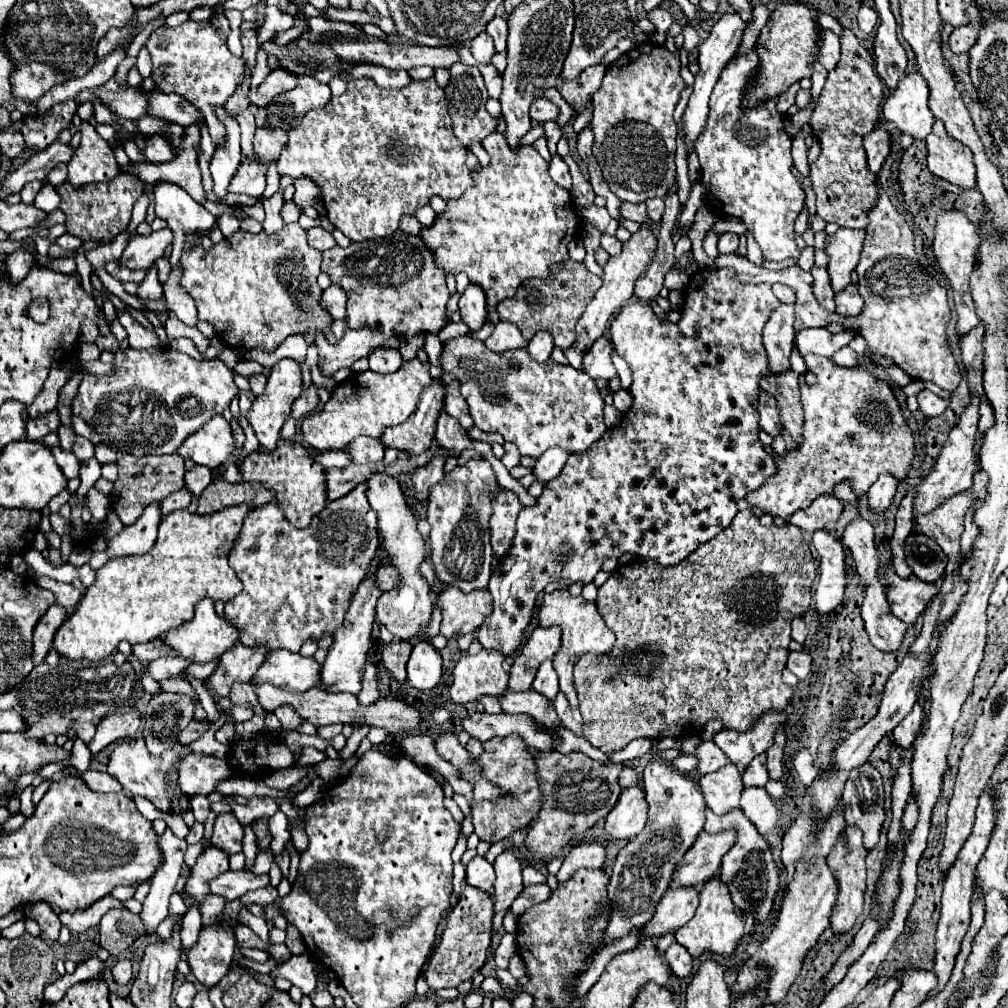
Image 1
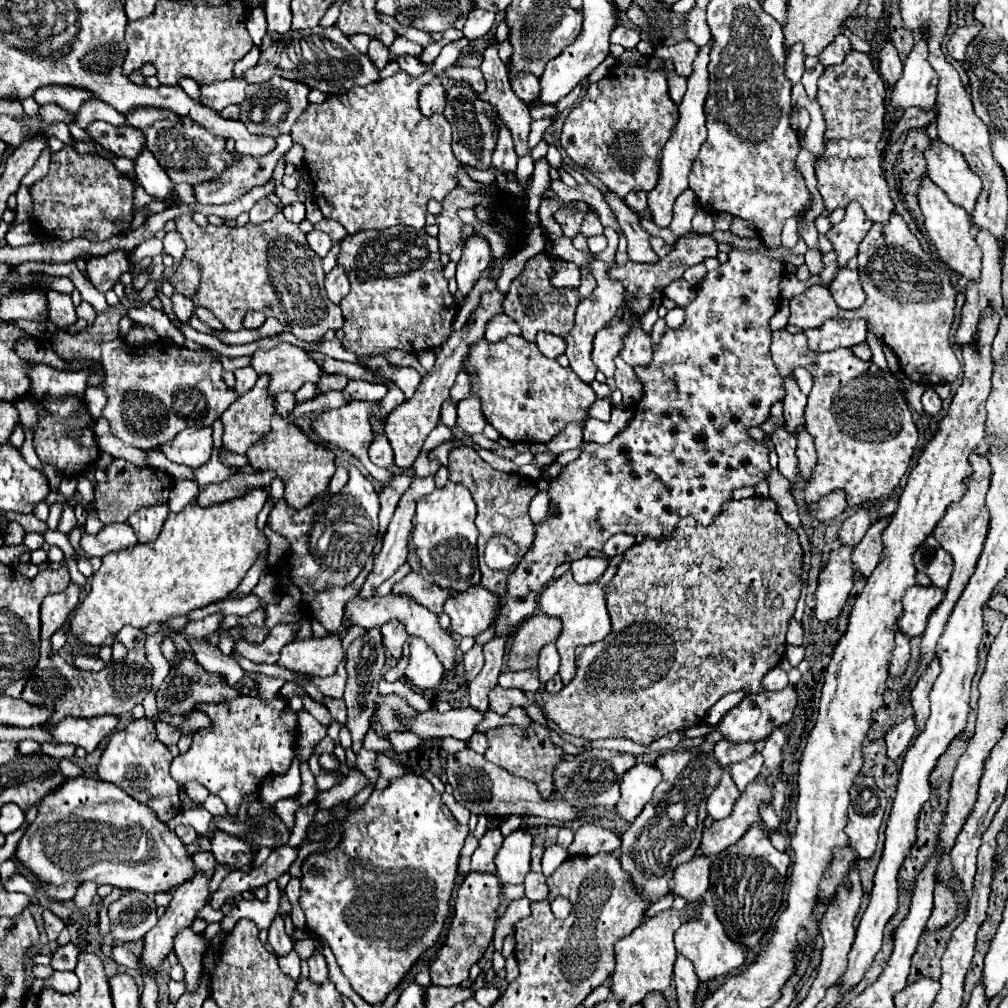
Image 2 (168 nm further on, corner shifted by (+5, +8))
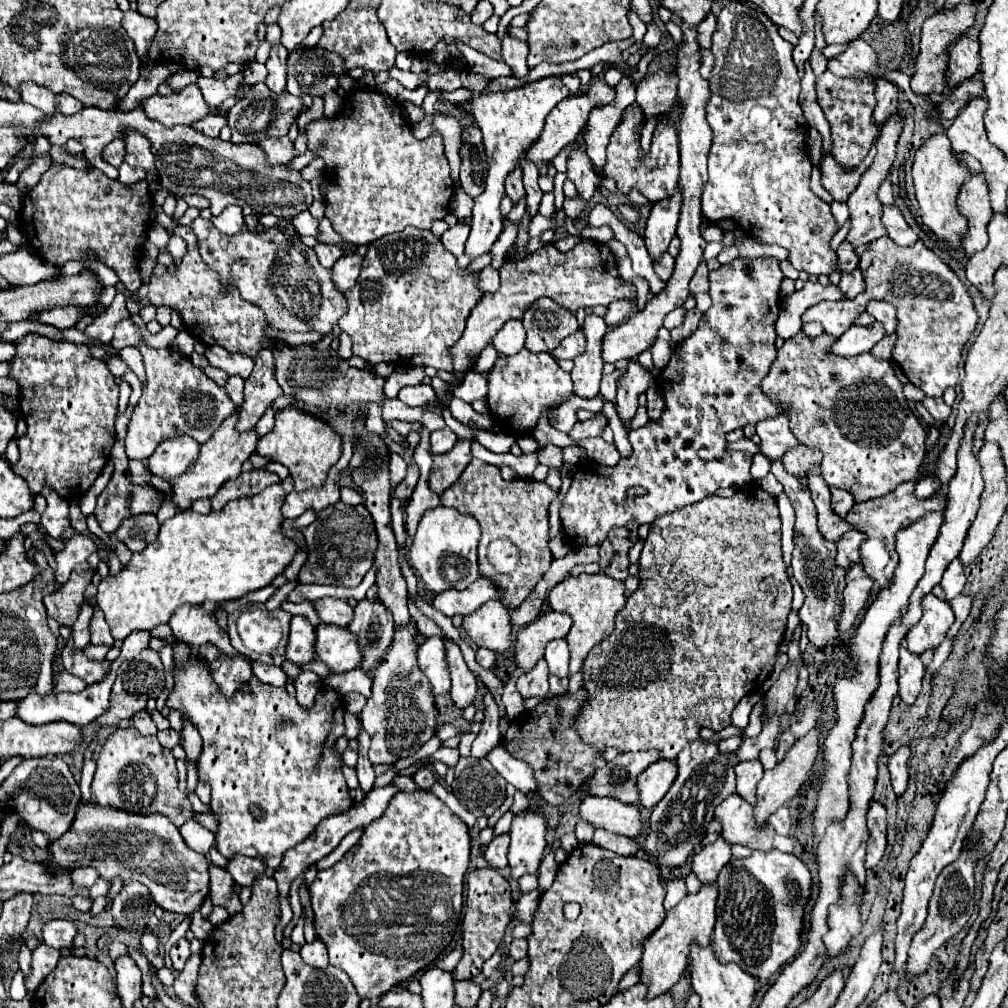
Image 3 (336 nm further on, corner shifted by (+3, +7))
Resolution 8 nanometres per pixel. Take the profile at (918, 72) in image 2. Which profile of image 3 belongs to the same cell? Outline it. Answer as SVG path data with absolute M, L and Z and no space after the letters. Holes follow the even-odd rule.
M959 4L955 10L947 10L947 12L939 12L933 14L931 18L925 20L923 30L921 30L921 46L919 46L919 54L915 58L915 74L911 76L911 90L915 94L921 94L925 98L931 96L939 96L943 92L945 86L945 72L947 72L947 58L945 58L945 50L951 46L951 42L955 42L969 26L973 26L975 20L975 12L977 8L973 4Z

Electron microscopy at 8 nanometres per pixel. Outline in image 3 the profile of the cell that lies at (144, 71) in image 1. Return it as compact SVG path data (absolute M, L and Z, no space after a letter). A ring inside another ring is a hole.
M179 70L177 74L173 74L173 76L167 78L167 84L169 84L173 90L181 90L181 88L185 88L187 84L197 82L197 78L199 78L199 74L193 72L193 70Z

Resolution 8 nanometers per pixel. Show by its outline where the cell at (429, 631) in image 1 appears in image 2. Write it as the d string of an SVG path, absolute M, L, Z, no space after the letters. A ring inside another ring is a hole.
M413 571L409 575L405 575L399 583L395 583L393 593L409 597L409 599L417 601L419 605L427 607L429 611L433 611L437 615L443 613L443 603L453 595L449 589L441 589L433 583L427 583L423 579L423 575L413 573Z

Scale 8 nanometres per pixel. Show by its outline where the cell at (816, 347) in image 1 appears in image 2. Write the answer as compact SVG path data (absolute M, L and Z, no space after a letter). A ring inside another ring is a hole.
M841 319L841 321L825 321L821 329L803 331L809 339L809 347L813 351L833 351L839 347L853 347L865 341L867 337L867 321L865 319Z

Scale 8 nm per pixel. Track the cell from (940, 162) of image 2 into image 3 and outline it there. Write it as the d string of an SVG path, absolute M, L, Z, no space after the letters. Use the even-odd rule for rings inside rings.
M969 172L969 180L957 194L957 208L969 222L969 232L963 240L967 256L983 250L987 246L987 222L991 220L989 190L981 172Z

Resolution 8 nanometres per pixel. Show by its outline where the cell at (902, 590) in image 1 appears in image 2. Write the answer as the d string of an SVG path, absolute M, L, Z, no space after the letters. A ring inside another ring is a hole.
M915 585L903 597L903 617L899 621L901 633L907 637L919 637L925 631L929 615L937 609L943 599L943 591L937 587L919 587Z

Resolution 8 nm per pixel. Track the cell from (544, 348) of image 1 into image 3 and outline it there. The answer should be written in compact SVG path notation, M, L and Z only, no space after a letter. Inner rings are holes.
M577 330L575 334L567 336L555 350L551 350L551 356L561 360L573 360L575 356L583 354L583 350L585 350L585 336L581 330Z

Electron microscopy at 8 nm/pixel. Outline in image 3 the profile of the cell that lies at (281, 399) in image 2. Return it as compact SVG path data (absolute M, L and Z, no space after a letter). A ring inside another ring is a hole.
M269 408L263 416L261 416L261 422L257 422L257 426L255 426L255 430L257 430L257 434L259 436L265 436L271 428L273 428L273 416L275 416L275 408Z

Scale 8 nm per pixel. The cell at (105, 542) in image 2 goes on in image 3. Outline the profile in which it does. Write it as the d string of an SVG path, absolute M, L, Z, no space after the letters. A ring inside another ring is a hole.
M75 534L73 538L69 538L69 542L65 544L65 548L61 552L57 552L55 560L57 560L57 570L55 570L55 580L57 582L67 582L71 570L79 564L85 562L91 554L99 552L97 544L83 534Z

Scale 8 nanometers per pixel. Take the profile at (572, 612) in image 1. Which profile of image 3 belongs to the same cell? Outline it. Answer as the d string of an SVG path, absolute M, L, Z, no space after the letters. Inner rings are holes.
M583 572L577 576L569 576L549 592L549 606L555 612L567 612L573 620L573 626L565 638L569 650L571 650L569 674L577 674L581 670L581 664L583 664L587 652L611 634L611 630L615 626L615 614L623 608L623 604L625 604L623 582L613 580L605 574L585 574Z

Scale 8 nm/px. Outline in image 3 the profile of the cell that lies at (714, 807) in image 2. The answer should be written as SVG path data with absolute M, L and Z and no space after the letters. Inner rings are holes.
M731 794L715 808L715 820L721 822L721 836L731 844L743 844L763 852L773 848L773 828L759 834L753 822L753 806L739 798L739 794Z

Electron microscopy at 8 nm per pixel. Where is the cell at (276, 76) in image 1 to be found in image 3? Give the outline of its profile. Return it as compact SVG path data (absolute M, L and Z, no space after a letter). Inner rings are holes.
M189 84L181 92L175 92L171 96L153 94L143 102L143 106L149 118L155 118L165 126L173 126L173 124L191 126L203 120L205 116L217 112L217 108L211 108L205 102L197 84Z

